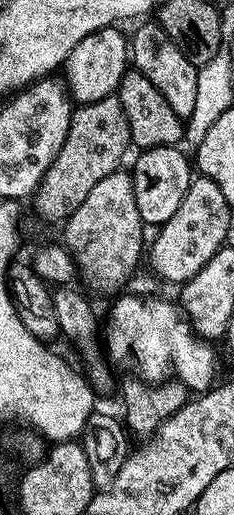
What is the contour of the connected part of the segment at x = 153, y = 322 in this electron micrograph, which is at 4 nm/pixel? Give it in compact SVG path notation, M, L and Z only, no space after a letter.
M119 297L112 305L104 333L102 329L102 341L111 360L112 357L116 361L132 357L135 372L149 383L163 382L176 372L175 380L190 391L212 388L217 380L216 353L205 338L197 337L192 324L175 304L172 306L160 297Z

